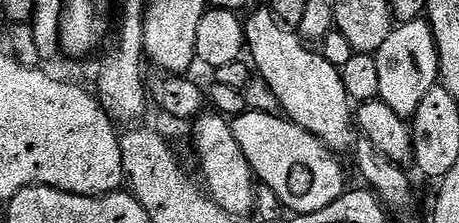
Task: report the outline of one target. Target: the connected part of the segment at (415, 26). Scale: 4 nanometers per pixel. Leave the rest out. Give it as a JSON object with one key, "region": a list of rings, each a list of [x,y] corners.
{"region":[[[428,18],[397,23],[387,41],[383,41],[381,48],[375,52],[375,58],[383,72],[383,102],[391,105],[399,117],[412,120],[419,109],[419,101],[423,101],[423,97],[438,86],[441,74],[435,37]]]}

